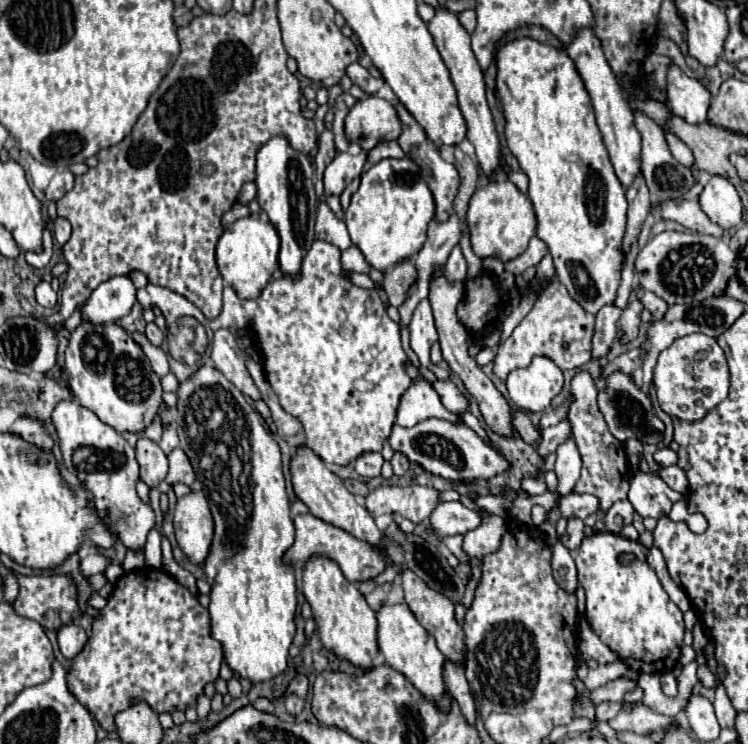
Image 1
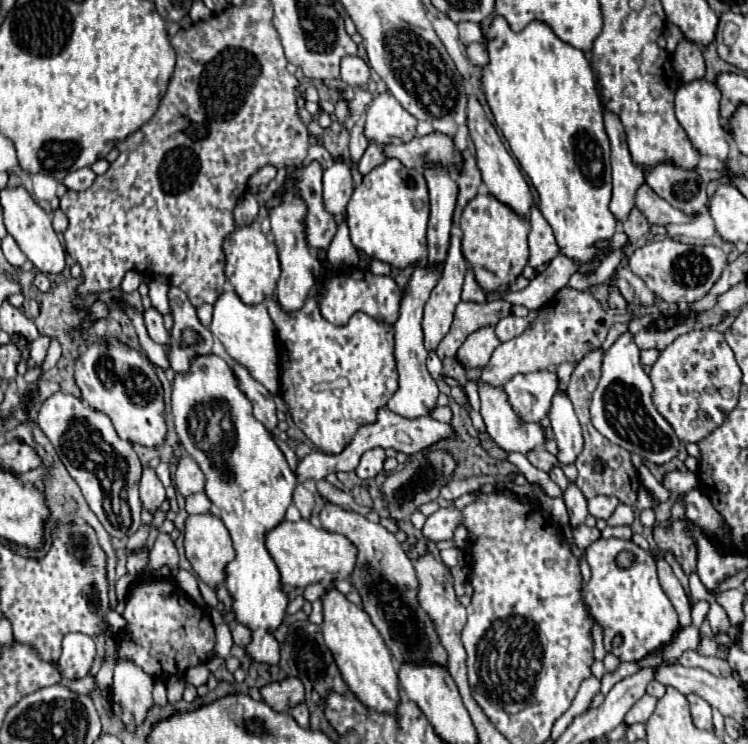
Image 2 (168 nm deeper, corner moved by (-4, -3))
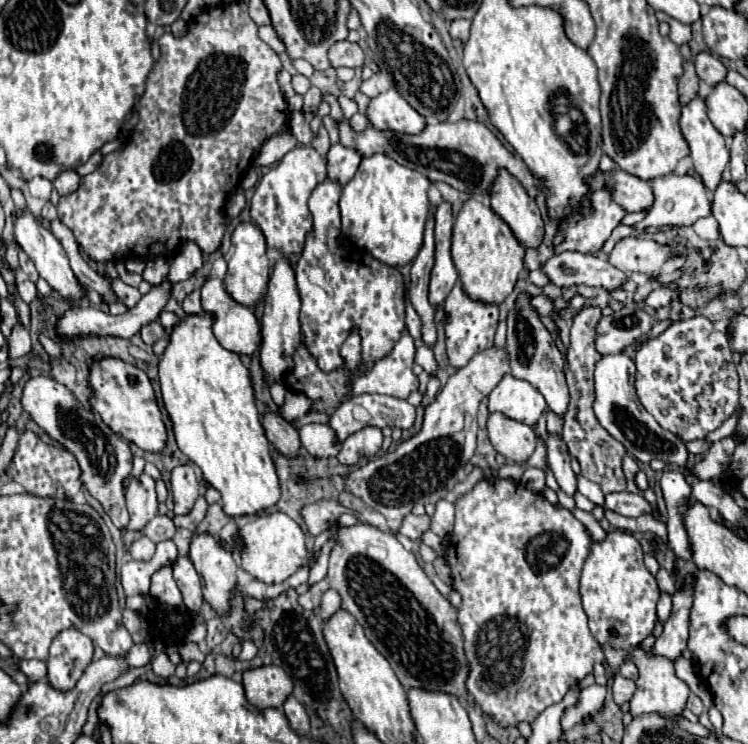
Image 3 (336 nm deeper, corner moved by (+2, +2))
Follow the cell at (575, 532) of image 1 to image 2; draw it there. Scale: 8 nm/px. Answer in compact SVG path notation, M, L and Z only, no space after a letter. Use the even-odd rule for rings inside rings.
M570 484L568 490L564 492L564 502L566 502L568 514L570 514L570 526L578 528L580 524L584 524L584 520L588 516L586 498L584 498L584 494L574 484Z

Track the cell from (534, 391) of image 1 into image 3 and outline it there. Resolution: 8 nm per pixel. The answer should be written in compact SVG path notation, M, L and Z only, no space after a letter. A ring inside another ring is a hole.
M504 375L502 381L488 395L490 413L502 413L508 419L514 419L526 425L534 425L540 419L544 407L546 407L546 401L542 393L532 389L528 381L514 379L512 375Z

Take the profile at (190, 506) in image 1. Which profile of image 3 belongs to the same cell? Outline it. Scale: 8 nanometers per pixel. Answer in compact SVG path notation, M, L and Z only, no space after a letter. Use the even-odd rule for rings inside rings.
M198 535L190 541L190 559L202 577L204 601L210 603L218 615L228 615L238 569L234 555L222 549L220 539Z

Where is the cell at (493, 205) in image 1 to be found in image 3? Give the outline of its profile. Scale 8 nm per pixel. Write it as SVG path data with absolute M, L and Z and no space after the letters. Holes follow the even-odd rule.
M476 199L464 203L454 223L452 259L458 269L464 293L480 303L500 305L514 289L524 267L524 247L516 241L510 227L486 205Z

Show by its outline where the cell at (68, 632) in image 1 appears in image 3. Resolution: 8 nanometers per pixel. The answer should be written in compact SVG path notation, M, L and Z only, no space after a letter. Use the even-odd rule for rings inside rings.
M66 629L56 635L50 645L50 657L46 661L48 683L58 691L70 691L92 661L92 653L92 639L78 629Z

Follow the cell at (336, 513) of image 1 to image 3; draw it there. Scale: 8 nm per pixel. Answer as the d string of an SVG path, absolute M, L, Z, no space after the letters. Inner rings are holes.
M358 523L346 529L340 529L336 535L336 547L330 553L328 573L322 581L314 583L308 593L300 595L300 605L306 609L318 607L322 593L328 589L336 589L342 597L342 609L354 615L354 619L364 627L370 643L386 657L396 677L404 685L404 689L426 689L426 691L442 691L454 695L458 699L468 701L468 661L464 655L464 637L458 625L458 611L450 605L450 601L434 587L430 577L418 565L416 557L406 551L394 535L388 535L380 529L374 529L366 523Z

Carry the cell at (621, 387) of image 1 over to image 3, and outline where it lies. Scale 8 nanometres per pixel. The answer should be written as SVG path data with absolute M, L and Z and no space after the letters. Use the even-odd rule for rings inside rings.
M622 353L616 355L604 355L598 365L596 365L596 401L594 401L594 413L600 421L600 425L604 425L604 429L608 429L608 433L612 437L616 437L628 453L634 455L634 459L642 461L642 463L650 463L652 459L660 459L666 465L676 465L676 467L686 467L688 461L688 449L686 443L664 431L656 419L640 405L638 397L636 397L636 389L634 389L634 361Z

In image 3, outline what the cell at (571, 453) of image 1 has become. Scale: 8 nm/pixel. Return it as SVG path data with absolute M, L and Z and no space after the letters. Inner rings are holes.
M520 291L512 309L506 315L506 353L508 353L508 363L510 363L510 375L512 377L522 377L524 381L528 381L532 387L536 387L546 403L548 409L564 415L568 409L568 387L566 387L566 379L564 379L564 369L562 369L562 355L558 351L558 347L554 345L554 339L550 335L550 331L544 327L544 323L540 321L540 315L536 313L536 309L532 307L532 295L526 291Z

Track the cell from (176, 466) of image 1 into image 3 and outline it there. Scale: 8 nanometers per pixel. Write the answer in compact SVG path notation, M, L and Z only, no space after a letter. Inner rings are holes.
M190 465L176 467L172 471L170 487L172 487L172 497L174 497L174 513L176 515L190 513L190 509L194 507L198 499L198 487L200 487L194 469Z

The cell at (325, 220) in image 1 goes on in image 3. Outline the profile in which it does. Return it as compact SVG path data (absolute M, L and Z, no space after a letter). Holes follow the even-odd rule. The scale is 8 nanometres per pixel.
M294 147L260 179L250 199L250 215L262 229L268 247L282 255L296 255L304 247L304 237L312 229L312 215L308 213L308 197L312 189L326 178L326 159L314 147Z

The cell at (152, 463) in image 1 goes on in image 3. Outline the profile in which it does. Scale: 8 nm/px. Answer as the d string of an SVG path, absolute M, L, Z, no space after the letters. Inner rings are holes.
M148 475L134 477L126 491L126 505L130 513L128 529L142 529L158 513L158 501L154 491L154 479Z

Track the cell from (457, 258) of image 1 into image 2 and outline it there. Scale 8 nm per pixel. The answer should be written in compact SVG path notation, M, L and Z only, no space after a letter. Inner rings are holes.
M452 236L450 248L448 248L448 258L444 264L444 272L424 306L422 330L424 330L424 346L428 352L436 350L440 340L450 330L454 308L462 300L460 294L462 294L466 268L468 268L468 264L462 256L460 238Z

